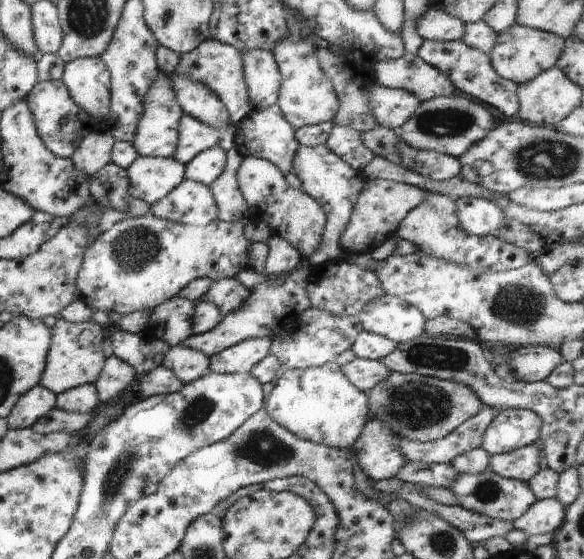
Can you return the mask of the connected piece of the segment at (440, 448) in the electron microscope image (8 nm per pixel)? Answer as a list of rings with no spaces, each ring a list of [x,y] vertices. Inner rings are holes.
[[[485,405],[444,438],[419,443],[400,437],[394,445],[399,446],[406,462],[449,463],[455,456],[481,446],[483,430],[498,419],[500,411]]]

